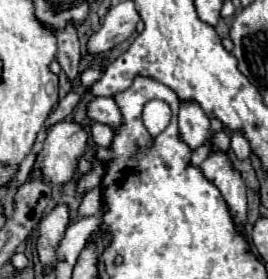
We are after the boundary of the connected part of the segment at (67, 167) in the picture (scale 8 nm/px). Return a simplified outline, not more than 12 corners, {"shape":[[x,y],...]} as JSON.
{"shape":[[73,121],[51,127],[35,167],[63,185],[75,177],[89,133]]}

